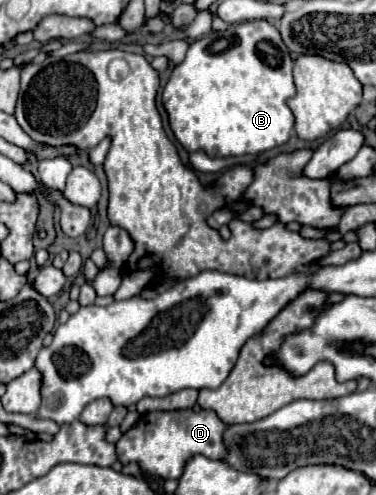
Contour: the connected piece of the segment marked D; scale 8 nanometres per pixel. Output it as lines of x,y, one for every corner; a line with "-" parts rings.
153,411
139,417
139,421
117,441
117,455
121,463
137,461
149,475
163,479
179,479
187,459
205,455
209,459
223,459
223,427
229,427
215,415
215,411

